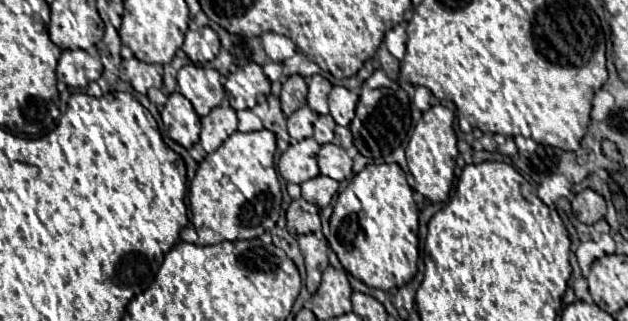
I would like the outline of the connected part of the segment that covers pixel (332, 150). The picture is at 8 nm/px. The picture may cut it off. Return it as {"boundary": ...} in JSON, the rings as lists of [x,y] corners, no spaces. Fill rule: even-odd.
{"boundary":[[[326,143],[318,153],[320,173],[332,177],[336,181],[344,181],[352,177],[352,159],[338,143]]]}

